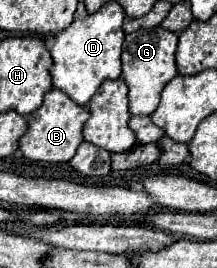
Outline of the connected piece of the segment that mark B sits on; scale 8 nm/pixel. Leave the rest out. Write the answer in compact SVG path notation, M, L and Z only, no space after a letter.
M51 89L43 97L43 105L37 111L33 111L33 115L29 117L29 129L21 137L19 149L31 161L65 163L75 155L77 147L81 145L83 125L85 125L87 119L89 119L89 109L87 107L75 105L69 95L63 95L63 91Z

